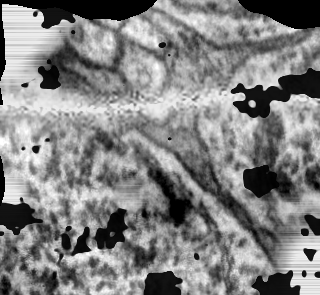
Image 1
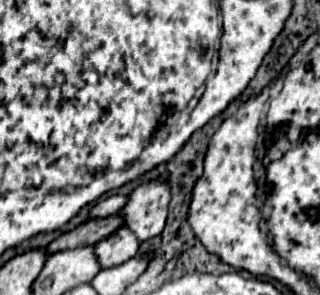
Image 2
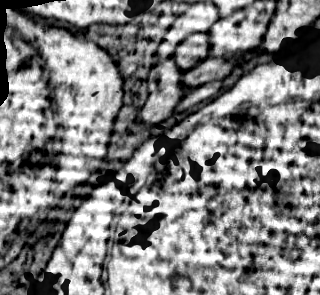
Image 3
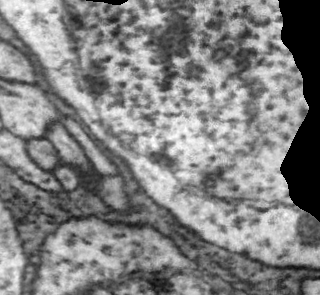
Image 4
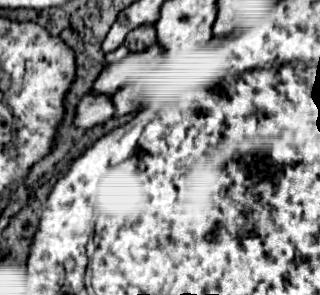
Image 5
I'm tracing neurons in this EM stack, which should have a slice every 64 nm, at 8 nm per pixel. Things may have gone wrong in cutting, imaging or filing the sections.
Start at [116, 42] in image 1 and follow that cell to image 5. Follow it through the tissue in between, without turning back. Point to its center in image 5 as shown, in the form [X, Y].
[185, 24]

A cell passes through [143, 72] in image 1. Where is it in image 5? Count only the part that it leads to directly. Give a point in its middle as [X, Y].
[139, 40]

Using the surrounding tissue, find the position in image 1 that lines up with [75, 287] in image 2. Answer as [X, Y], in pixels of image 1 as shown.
[108, 32]

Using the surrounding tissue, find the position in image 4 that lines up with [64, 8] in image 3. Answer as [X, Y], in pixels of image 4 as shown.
[8, 277]

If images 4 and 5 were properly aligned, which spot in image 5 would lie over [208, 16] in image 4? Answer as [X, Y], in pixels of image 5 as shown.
[277, 204]

